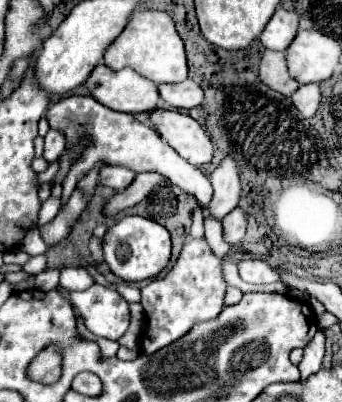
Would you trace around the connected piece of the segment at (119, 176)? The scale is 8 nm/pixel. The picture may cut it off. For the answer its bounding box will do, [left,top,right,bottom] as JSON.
[98,165,136,191]

